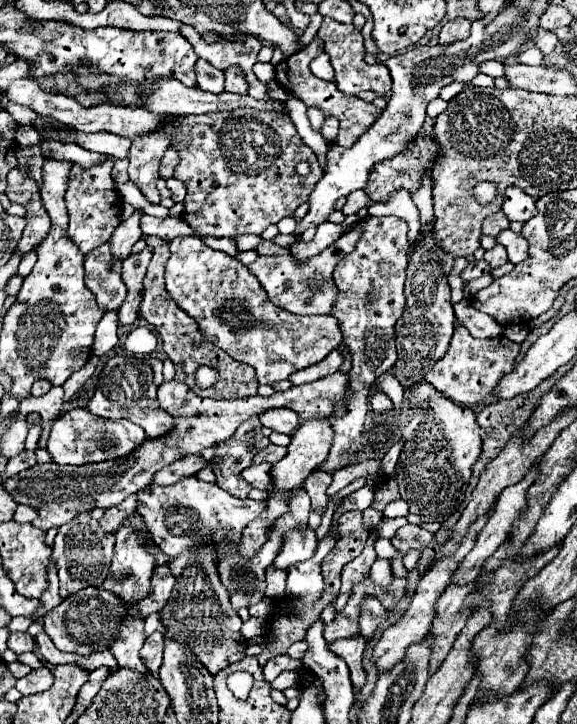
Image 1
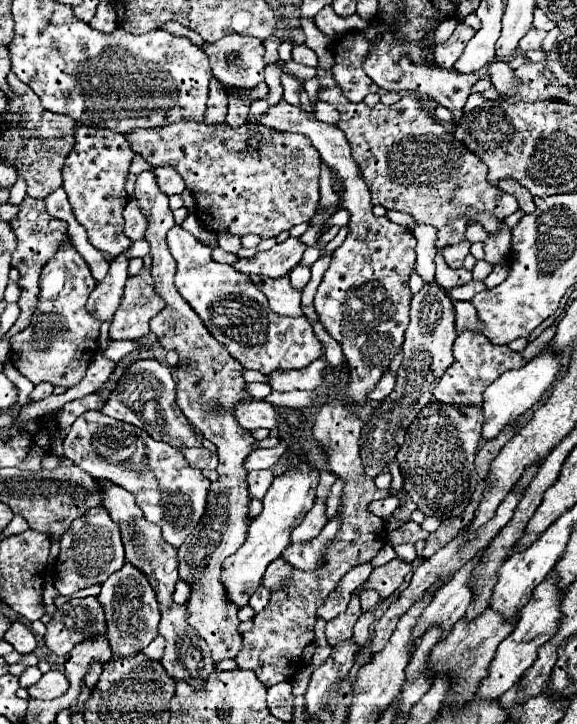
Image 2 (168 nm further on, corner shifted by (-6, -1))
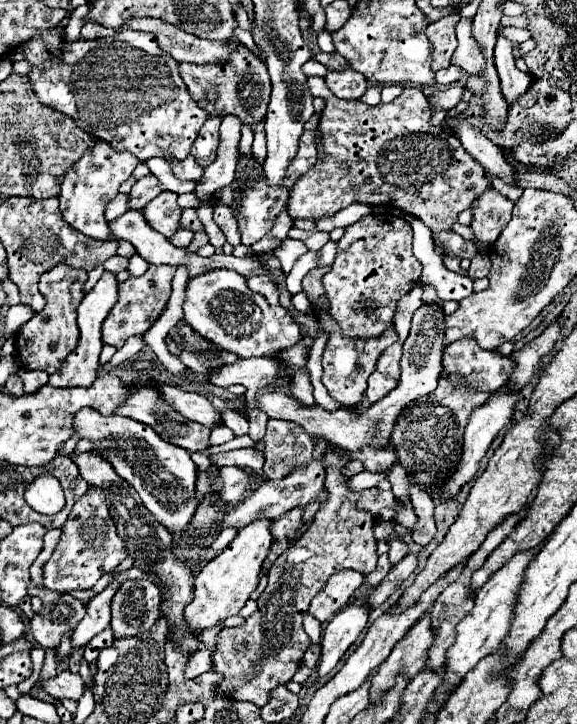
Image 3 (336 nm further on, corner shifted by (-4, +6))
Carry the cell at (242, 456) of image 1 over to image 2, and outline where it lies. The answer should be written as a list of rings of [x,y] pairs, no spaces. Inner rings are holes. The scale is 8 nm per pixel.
[[[145,170],[137,176],[135,184],[135,198],[139,202],[139,208],[151,222],[145,240],[151,244],[151,256],[153,266],[151,274],[155,280],[157,294],[165,300],[165,308],[153,316],[151,332],[157,334],[159,342],[167,350],[175,350],[179,354],[177,364],[177,406],[183,410],[187,420],[203,432],[207,440],[211,440],[217,446],[219,456],[219,480],[211,484],[211,494],[207,502],[205,516],[201,524],[185,538],[185,542],[179,548],[179,578],[191,586],[191,596],[187,600],[187,620],[189,626],[193,626],[199,636],[209,644],[211,658],[215,664],[219,664],[225,658],[235,658],[241,650],[241,634],[237,630],[239,616],[237,606],[229,604],[229,596],[225,596],[225,588],[221,588],[221,564],[229,554],[235,554],[241,544],[245,542],[247,528],[249,528],[249,488],[247,488],[247,470],[245,470],[245,458],[249,452],[257,450],[259,440],[251,436],[251,430],[245,430],[235,420],[235,406],[241,402],[253,400],[253,396],[247,392],[247,382],[243,378],[243,366],[229,356],[223,344],[219,344],[211,332],[201,324],[201,318],[185,304],[183,296],[177,292],[173,284],[175,276],[175,264],[173,256],[169,252],[169,246],[165,244],[165,236],[169,228],[175,226],[169,200],[161,188],[157,188],[157,178],[153,170]]]

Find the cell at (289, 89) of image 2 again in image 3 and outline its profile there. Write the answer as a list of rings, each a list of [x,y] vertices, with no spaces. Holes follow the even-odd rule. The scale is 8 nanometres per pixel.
[[[237,27],[233,35],[235,35],[235,37],[239,37],[239,41],[241,41],[243,45],[247,45],[249,49],[253,49],[253,51],[255,51],[255,53],[257,53],[259,57],[263,57],[263,55],[261,55],[261,51],[259,51],[259,47],[257,47],[257,45],[253,43],[253,37],[251,37],[251,31],[247,31],[247,29],[241,29],[241,27]]]

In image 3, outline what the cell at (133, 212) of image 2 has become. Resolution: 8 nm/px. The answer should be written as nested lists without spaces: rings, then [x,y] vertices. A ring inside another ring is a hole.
[[[119,193],[115,199],[111,199],[109,203],[107,203],[107,209],[105,209],[105,215],[107,215],[107,221],[111,221],[111,219],[117,219],[117,217],[121,217],[129,207],[127,207],[127,195],[125,193]]]

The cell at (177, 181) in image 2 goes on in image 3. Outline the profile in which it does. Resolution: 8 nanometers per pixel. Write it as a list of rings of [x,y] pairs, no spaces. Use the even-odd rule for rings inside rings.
[[[147,175],[147,177],[139,179],[133,185],[133,189],[129,191],[129,209],[141,211],[159,193],[161,193],[161,189],[159,189],[159,181],[157,181],[155,175]]]

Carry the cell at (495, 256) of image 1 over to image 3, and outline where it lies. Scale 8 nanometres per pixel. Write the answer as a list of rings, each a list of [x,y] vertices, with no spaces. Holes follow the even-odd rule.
[[[485,189],[479,197],[475,197],[471,209],[473,209],[471,229],[475,237],[483,243],[483,247],[489,249],[499,237],[499,233],[505,229],[507,221],[511,221],[513,201],[509,201],[495,189]]]

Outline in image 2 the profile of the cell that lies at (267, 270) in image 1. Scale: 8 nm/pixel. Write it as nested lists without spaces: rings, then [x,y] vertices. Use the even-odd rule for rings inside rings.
[[[251,276],[251,280],[267,296],[273,312],[293,318],[303,316],[301,290],[291,286],[289,276],[281,276],[281,280],[269,280],[269,276]]]

